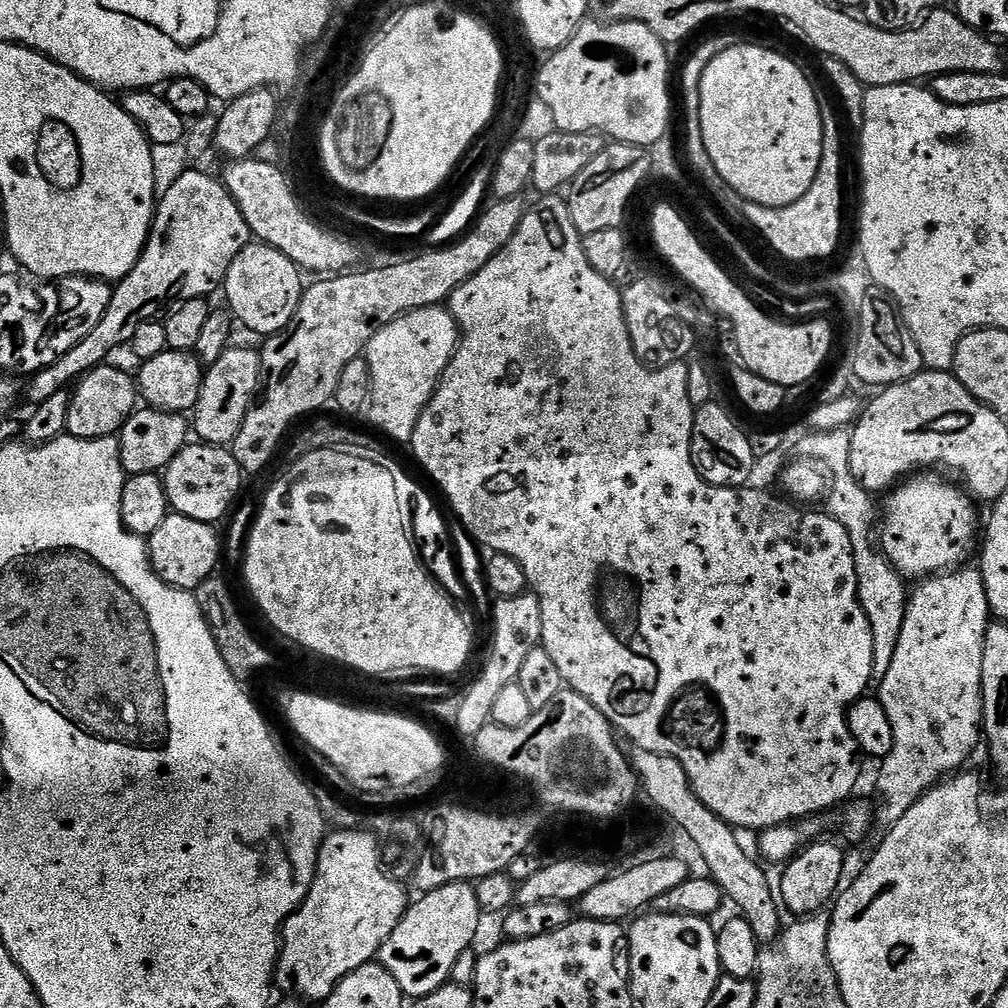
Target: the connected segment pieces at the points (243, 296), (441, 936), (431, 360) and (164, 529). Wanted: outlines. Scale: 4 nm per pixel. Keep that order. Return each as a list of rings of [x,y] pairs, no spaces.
[[[249,242],[238,258],[234,258],[222,285],[222,293],[228,299],[227,311],[237,325],[245,324],[250,331],[257,332],[260,338],[272,336],[294,318],[306,287],[303,278],[301,268],[286,258],[282,250],[271,248],[263,242]]]
[[[471,883],[447,884],[433,892],[425,892],[419,897],[420,901],[409,903],[404,911],[404,917],[394,926],[390,938],[380,947],[378,962],[398,982],[398,986],[408,998],[419,998],[434,994],[443,984],[452,979],[454,962],[462,950],[473,947],[472,939],[480,928],[482,913],[478,906],[478,894]]]
[[[444,306],[419,308],[382,326],[382,330],[370,338],[366,349],[372,379],[372,399],[366,409],[369,422],[392,440],[411,441],[414,426],[430,402],[436,383],[451,362],[459,342],[456,319]]]
[[[172,512],[164,519],[162,526],[158,526],[158,530],[154,530],[154,534],[147,537],[148,561],[152,564],[152,571],[172,588],[195,590],[217,571],[216,563],[220,560],[220,536],[216,530],[211,524]]]

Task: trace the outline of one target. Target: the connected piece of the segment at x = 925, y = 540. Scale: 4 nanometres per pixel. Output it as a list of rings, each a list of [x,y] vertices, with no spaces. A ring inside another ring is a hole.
[[[924,470],[913,474],[899,486],[887,493],[888,501],[882,504],[882,527],[878,532],[878,543],[885,556],[905,578],[920,582],[930,576],[943,574],[959,569],[964,560],[972,552],[972,547],[978,544],[978,528],[976,532],[976,508],[973,497],[969,496],[963,487],[955,488],[943,480],[943,475],[933,474]]]

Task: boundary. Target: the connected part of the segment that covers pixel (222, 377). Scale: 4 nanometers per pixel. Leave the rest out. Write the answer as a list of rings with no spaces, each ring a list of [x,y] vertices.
[[[229,346],[213,365],[206,368],[200,397],[194,409],[194,432],[199,443],[217,446],[231,445],[236,439],[238,430],[242,430],[242,422],[252,407],[261,387],[260,353],[248,348]]]

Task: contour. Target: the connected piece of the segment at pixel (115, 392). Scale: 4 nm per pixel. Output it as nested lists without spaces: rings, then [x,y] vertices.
[[[101,366],[80,377],[71,389],[67,435],[83,440],[101,440],[116,436],[138,408],[138,384],[120,368]]]

